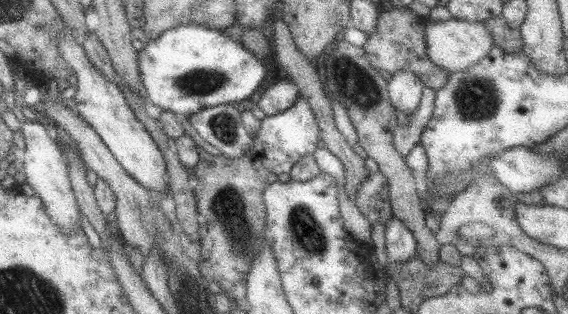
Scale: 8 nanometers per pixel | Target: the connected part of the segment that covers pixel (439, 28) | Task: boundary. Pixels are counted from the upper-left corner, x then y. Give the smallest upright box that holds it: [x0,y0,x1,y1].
[423,18,493,74]

